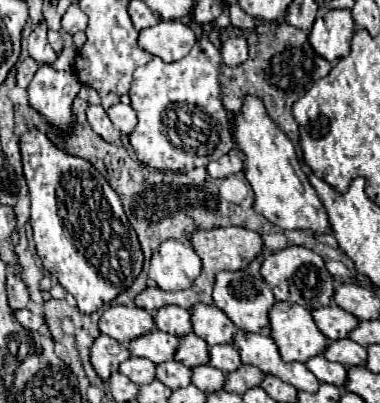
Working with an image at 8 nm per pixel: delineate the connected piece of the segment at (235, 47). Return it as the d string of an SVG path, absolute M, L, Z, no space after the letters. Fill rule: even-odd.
M243 36L227 38L221 46L221 56L227 66L237 66L247 60L247 40Z

